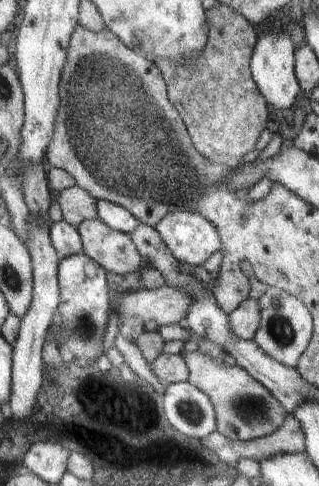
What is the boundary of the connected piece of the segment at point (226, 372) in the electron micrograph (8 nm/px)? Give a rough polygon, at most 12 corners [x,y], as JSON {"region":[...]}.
{"region":[[179,353],[231,441],[283,425],[285,408],[240,365]]}

